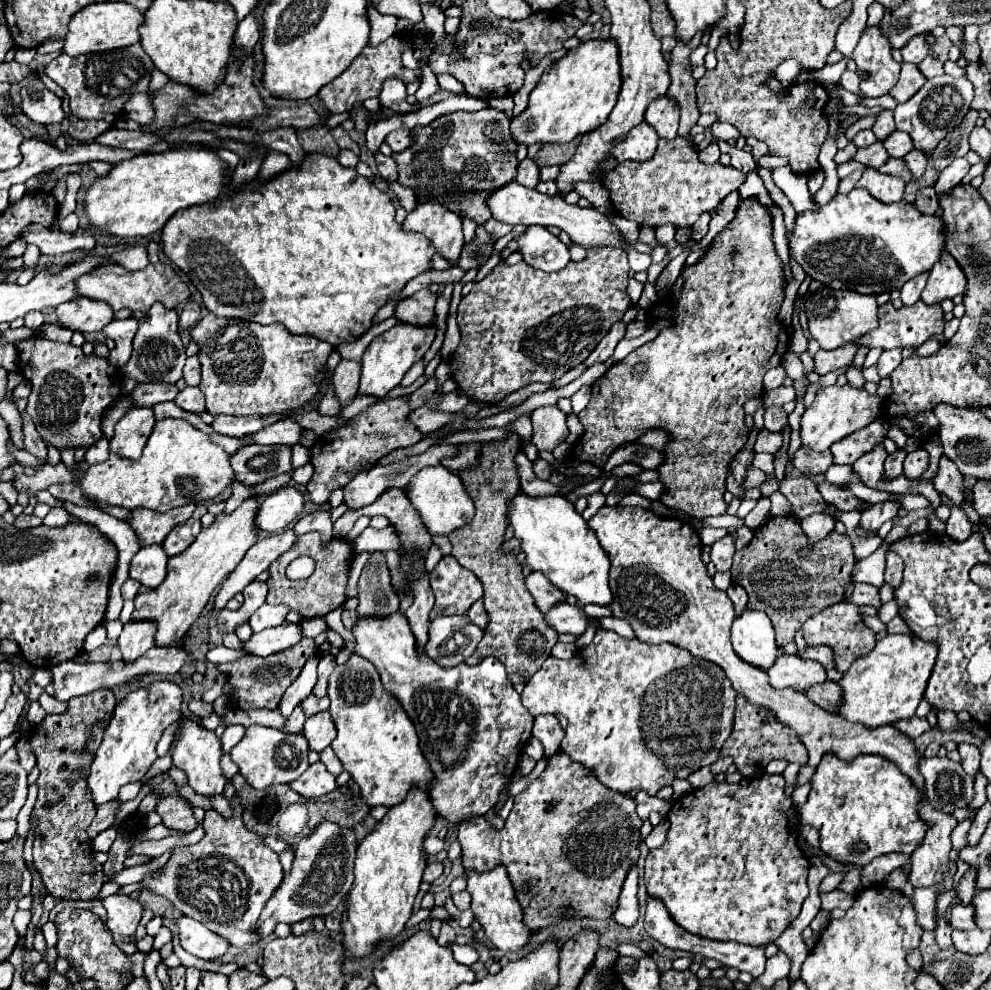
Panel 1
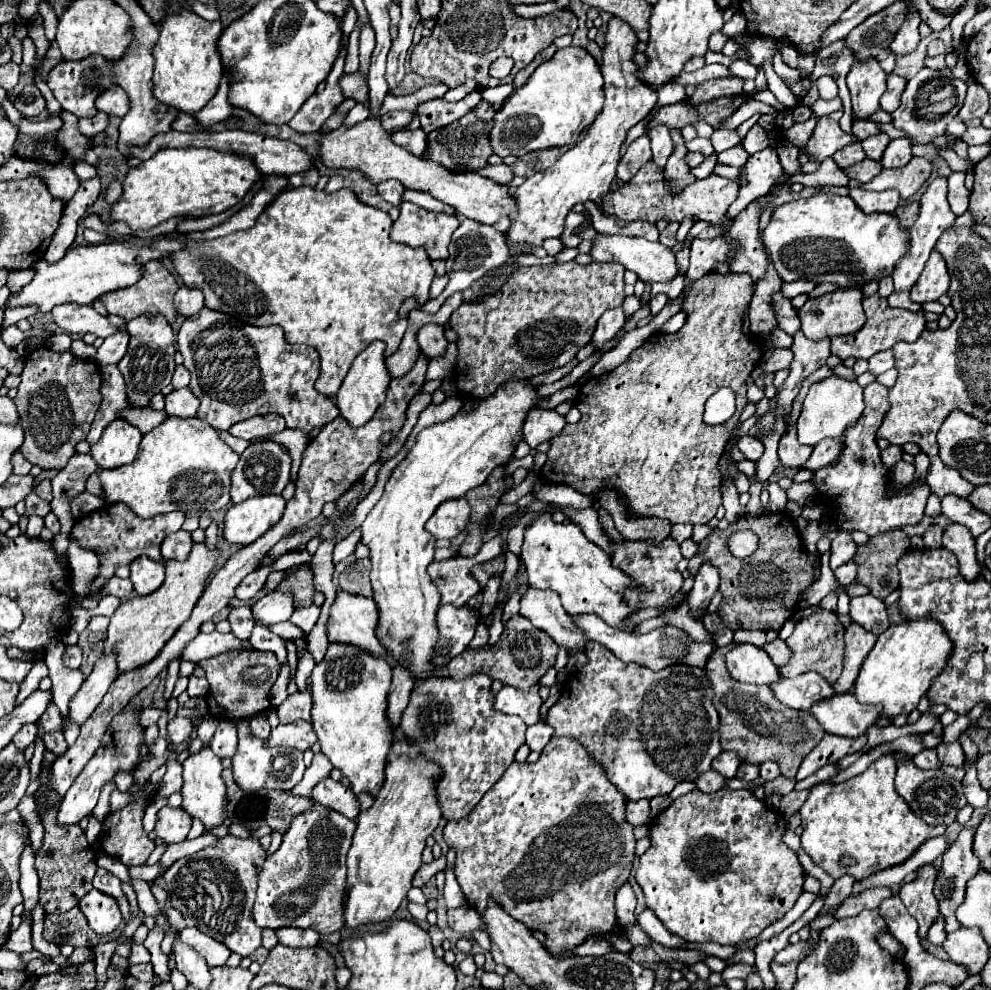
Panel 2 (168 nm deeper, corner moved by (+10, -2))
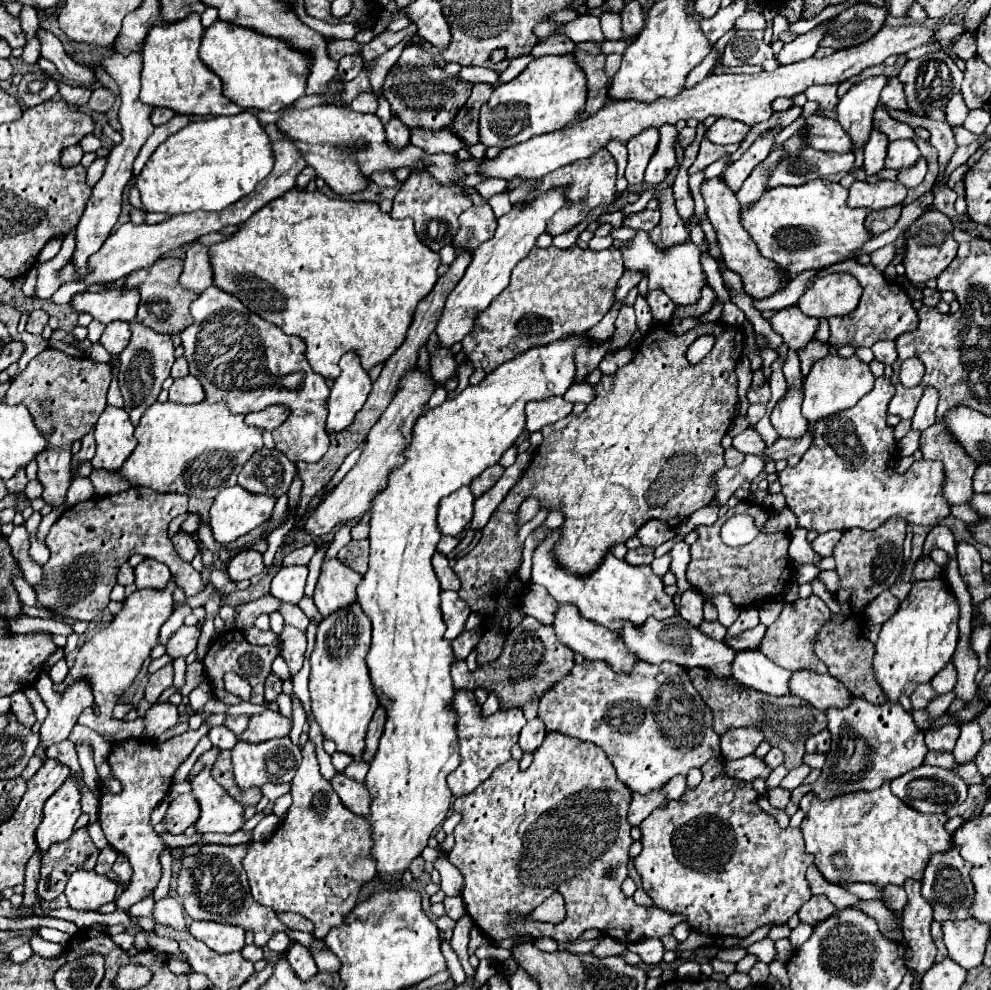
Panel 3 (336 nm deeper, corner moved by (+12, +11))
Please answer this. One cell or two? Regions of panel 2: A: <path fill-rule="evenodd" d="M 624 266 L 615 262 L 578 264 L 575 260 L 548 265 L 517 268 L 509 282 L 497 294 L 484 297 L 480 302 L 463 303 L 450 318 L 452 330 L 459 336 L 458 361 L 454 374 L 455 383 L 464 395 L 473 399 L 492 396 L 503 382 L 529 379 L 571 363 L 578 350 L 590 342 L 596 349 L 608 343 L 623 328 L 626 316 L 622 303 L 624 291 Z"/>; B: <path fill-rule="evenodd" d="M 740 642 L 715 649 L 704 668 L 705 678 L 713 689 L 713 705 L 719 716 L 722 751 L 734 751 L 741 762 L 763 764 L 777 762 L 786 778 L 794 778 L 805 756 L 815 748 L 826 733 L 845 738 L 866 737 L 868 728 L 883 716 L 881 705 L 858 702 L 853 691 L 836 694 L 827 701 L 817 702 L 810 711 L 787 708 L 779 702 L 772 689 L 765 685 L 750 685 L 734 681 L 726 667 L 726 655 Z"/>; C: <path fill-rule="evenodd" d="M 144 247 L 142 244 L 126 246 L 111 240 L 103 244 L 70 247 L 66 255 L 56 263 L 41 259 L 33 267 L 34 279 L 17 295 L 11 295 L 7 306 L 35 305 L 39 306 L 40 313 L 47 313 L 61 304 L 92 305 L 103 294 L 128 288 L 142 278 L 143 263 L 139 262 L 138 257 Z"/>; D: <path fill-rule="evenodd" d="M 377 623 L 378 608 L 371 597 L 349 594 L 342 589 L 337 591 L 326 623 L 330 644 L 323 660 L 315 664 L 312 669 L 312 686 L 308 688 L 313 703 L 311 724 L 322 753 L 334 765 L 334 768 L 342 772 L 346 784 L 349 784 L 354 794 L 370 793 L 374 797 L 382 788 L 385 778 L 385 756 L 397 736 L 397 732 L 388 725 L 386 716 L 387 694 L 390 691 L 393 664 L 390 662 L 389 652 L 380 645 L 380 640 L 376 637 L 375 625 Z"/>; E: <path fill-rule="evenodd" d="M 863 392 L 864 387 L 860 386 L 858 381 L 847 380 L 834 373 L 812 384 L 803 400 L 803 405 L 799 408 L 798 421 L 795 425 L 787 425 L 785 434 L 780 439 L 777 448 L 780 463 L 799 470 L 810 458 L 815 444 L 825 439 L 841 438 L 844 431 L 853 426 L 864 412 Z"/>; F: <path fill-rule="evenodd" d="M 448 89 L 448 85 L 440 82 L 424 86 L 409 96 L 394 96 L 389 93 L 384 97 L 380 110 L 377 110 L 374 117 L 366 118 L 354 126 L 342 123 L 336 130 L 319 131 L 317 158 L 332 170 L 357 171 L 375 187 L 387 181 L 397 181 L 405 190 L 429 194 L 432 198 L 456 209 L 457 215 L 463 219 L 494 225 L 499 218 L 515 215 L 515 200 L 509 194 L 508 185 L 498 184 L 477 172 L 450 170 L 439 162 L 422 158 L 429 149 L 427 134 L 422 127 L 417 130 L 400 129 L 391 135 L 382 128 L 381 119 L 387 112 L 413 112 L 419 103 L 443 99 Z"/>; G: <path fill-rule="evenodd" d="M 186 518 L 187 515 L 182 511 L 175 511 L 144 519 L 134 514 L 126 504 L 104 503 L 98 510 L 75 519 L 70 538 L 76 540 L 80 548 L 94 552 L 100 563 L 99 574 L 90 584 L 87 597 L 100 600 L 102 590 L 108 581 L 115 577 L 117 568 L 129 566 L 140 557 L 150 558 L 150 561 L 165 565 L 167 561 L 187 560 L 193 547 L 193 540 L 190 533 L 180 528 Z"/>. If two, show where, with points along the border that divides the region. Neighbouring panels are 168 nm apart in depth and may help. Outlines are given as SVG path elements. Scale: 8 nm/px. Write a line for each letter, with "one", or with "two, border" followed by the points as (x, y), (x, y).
A: two, border (620, 306), (610, 307), (598, 318), (591, 341)
B: two, border (811, 710), (813, 716), (827, 732)
C: one
D: two, border (330, 642), (351, 643), (389, 661)
E: two, border (795, 424), (797, 438), (802, 443), (813, 446)
F: two, border (391, 135), (390, 137), (394, 142), (420, 157)
G: two, border (180, 529), (171, 533), (160, 544), (160, 553), (167, 560)

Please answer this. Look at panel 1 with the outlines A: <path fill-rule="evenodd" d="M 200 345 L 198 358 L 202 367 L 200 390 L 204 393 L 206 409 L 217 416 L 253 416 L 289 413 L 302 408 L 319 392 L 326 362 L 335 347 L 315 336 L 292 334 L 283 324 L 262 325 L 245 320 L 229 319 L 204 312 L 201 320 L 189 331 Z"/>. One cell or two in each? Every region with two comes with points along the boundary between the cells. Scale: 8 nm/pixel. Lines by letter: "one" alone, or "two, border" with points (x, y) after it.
A: one

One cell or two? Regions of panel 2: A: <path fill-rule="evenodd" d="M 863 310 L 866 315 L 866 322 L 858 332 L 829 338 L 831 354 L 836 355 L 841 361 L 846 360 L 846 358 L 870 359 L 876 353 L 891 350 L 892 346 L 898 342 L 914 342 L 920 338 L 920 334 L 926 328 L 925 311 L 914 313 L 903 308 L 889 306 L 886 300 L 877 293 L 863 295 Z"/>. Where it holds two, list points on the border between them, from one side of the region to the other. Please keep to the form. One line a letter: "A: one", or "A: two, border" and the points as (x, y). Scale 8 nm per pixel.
A: one

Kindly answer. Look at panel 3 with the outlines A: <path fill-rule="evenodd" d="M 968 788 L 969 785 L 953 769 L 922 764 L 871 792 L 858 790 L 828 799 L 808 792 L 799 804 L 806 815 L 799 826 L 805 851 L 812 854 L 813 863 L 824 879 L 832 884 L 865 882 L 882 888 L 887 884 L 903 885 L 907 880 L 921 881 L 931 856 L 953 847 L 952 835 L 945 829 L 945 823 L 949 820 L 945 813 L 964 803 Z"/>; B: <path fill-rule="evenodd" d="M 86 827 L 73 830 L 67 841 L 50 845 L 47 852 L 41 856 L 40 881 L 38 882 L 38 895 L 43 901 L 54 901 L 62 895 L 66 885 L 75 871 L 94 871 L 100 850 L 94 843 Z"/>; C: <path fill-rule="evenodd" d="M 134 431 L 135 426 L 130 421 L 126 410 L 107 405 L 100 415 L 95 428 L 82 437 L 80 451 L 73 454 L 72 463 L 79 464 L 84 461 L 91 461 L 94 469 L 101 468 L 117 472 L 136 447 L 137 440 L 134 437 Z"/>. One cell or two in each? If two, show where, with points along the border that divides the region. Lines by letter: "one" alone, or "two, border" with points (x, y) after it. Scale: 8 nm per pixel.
A: two, border (888, 783), (889, 788), (913, 808), (924, 813), (944, 814)
B: one
C: two, border (93, 430), (94, 453), (91, 460)

